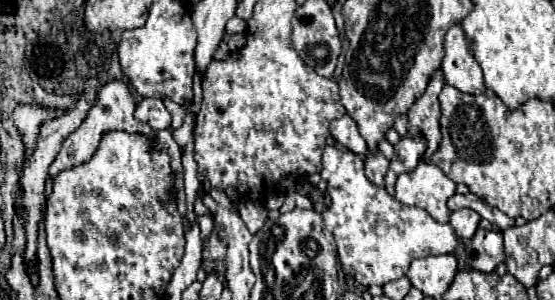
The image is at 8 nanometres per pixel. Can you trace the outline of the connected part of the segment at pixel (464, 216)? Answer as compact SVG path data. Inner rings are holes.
M457 210L451 214L451 220L449 220L455 234L465 240L469 240L475 234L475 230L479 228L479 222L481 222L481 216L473 210Z

